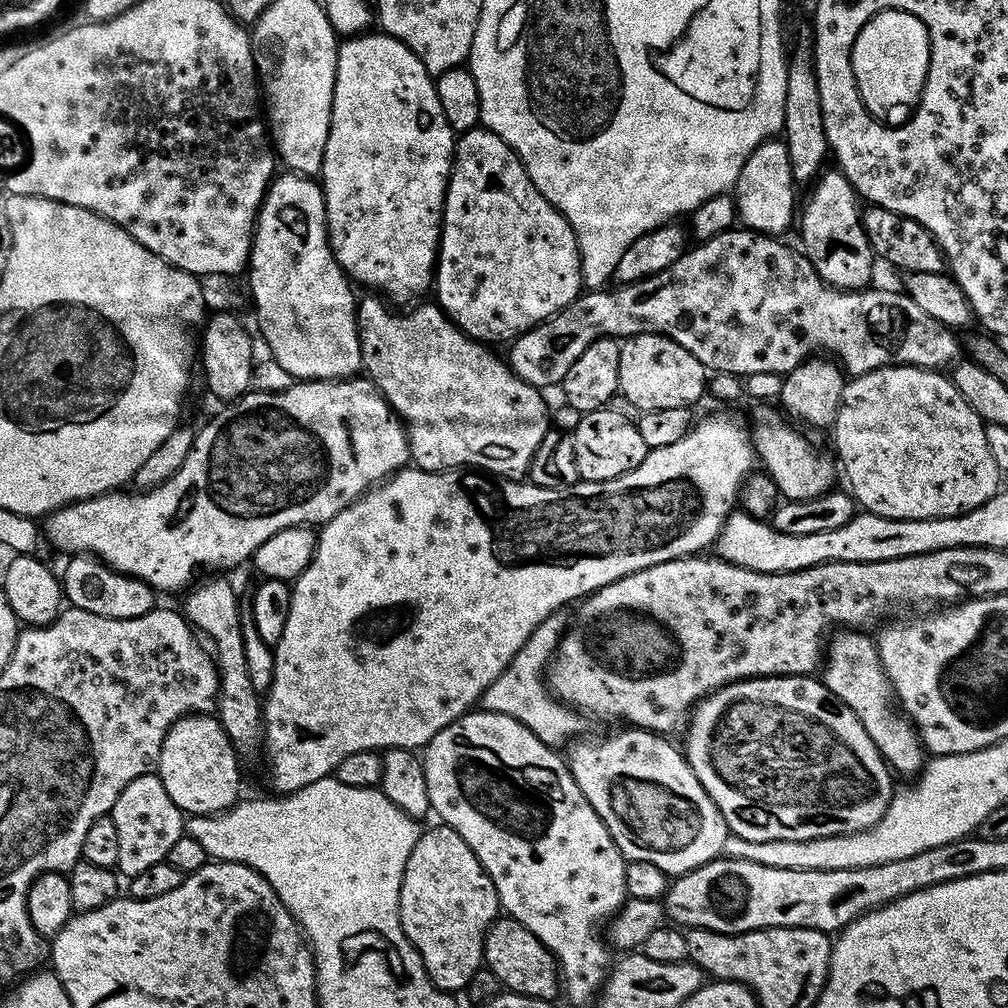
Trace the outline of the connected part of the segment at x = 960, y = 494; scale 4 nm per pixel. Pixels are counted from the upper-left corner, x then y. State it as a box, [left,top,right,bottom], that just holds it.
[830,364,1002,518]

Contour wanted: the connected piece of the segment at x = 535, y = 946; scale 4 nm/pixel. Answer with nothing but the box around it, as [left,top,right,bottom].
[484,918,562,1001]

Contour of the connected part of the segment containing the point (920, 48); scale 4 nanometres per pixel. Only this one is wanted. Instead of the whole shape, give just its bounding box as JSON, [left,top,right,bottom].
[854,14,926,116]

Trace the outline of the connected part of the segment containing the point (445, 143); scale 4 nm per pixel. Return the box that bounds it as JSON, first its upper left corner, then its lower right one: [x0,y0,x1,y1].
[318,35,454,302]

